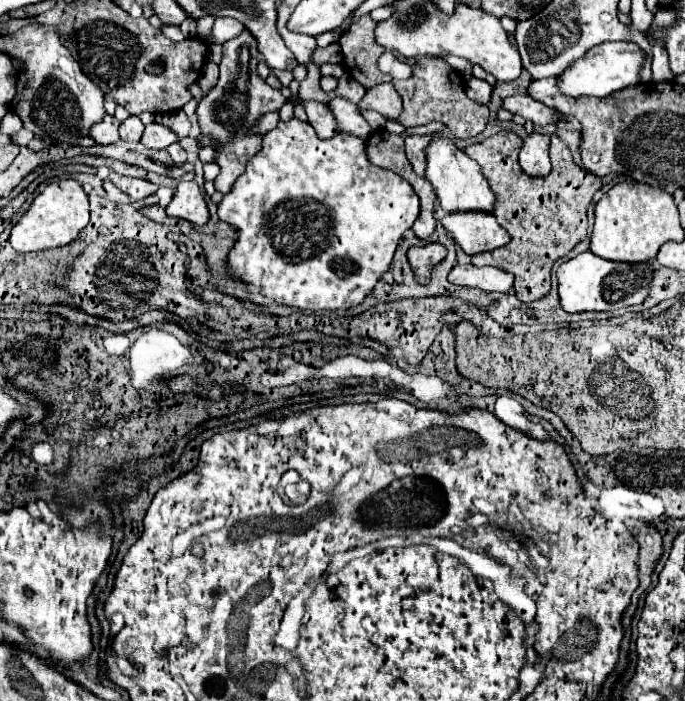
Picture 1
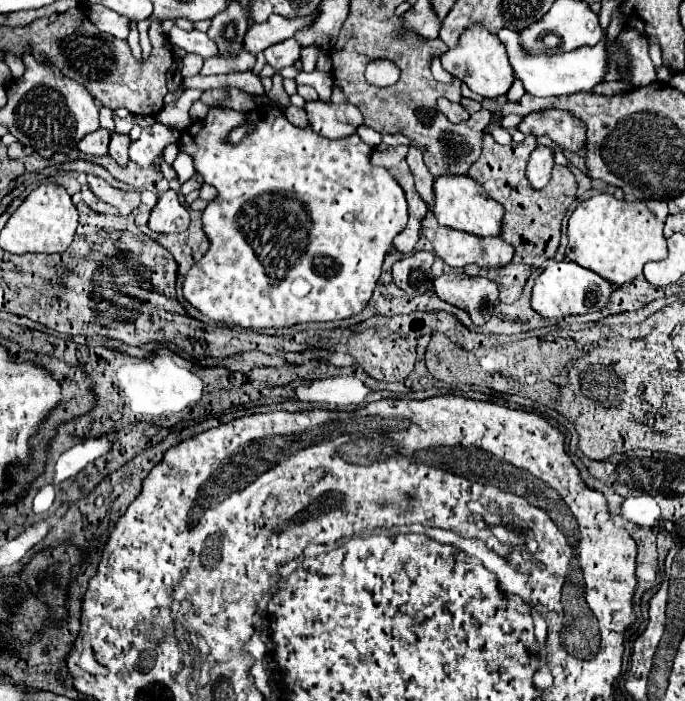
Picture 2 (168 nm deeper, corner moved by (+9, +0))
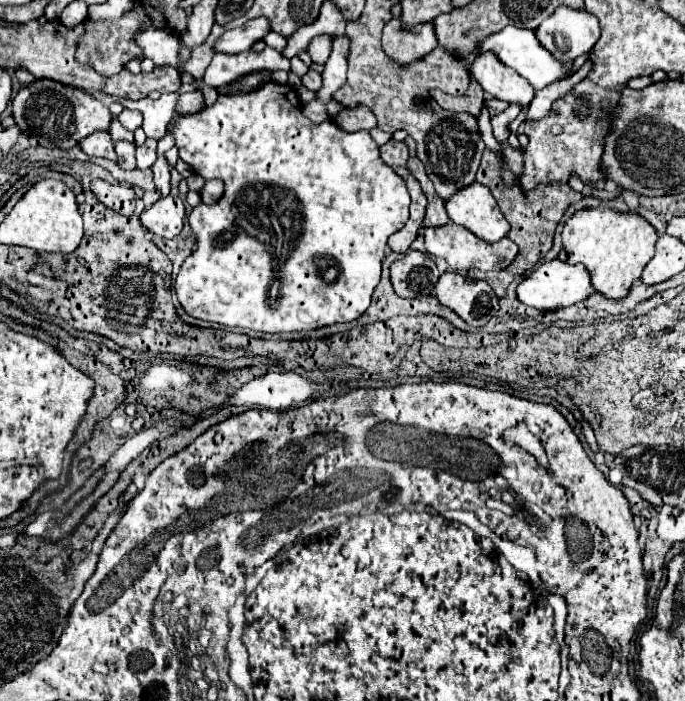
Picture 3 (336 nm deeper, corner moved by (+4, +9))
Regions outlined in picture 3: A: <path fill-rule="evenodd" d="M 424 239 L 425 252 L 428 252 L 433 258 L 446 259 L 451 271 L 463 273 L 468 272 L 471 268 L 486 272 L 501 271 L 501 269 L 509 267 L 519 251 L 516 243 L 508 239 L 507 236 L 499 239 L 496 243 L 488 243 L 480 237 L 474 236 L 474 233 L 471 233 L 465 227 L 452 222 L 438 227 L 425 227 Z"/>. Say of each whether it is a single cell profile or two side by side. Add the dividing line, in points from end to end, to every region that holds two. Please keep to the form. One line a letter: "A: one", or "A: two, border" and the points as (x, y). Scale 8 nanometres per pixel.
A: one

